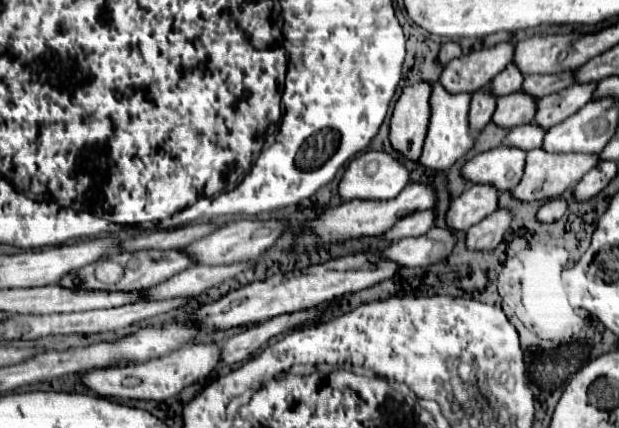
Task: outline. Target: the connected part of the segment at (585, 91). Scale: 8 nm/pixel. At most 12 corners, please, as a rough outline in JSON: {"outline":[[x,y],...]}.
{"outline":[[574,83],[538,101],[538,125],[574,115],[598,83]]}

